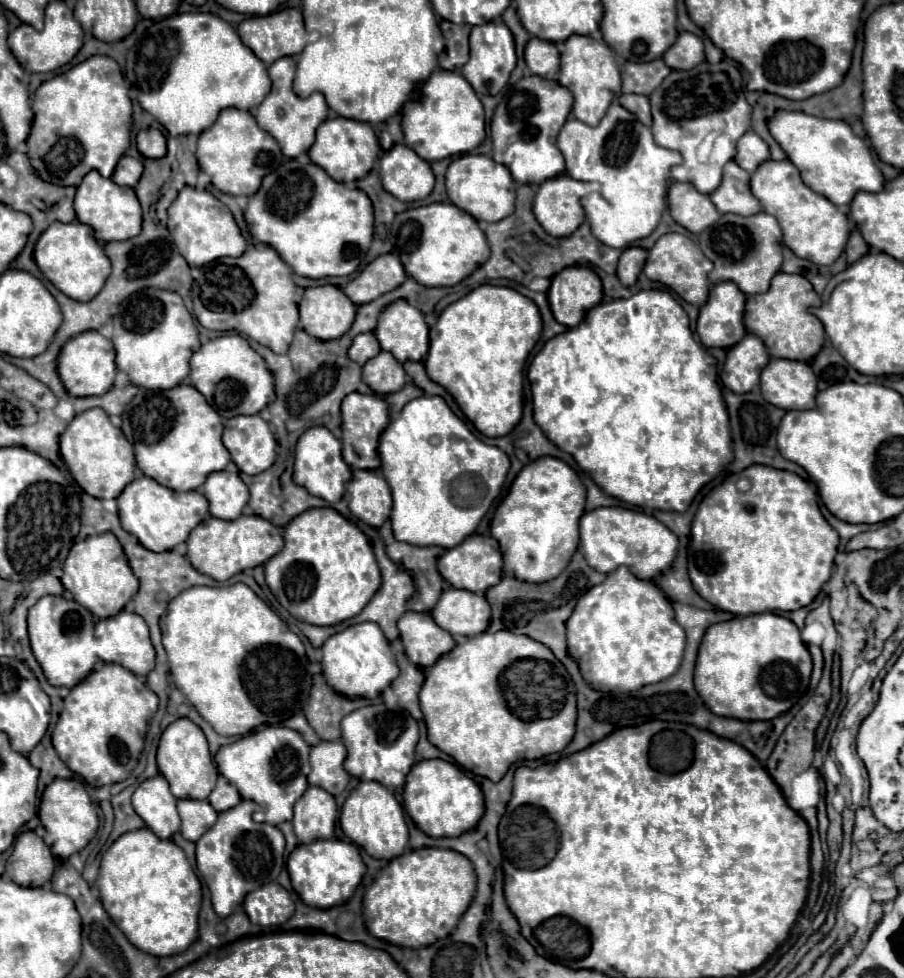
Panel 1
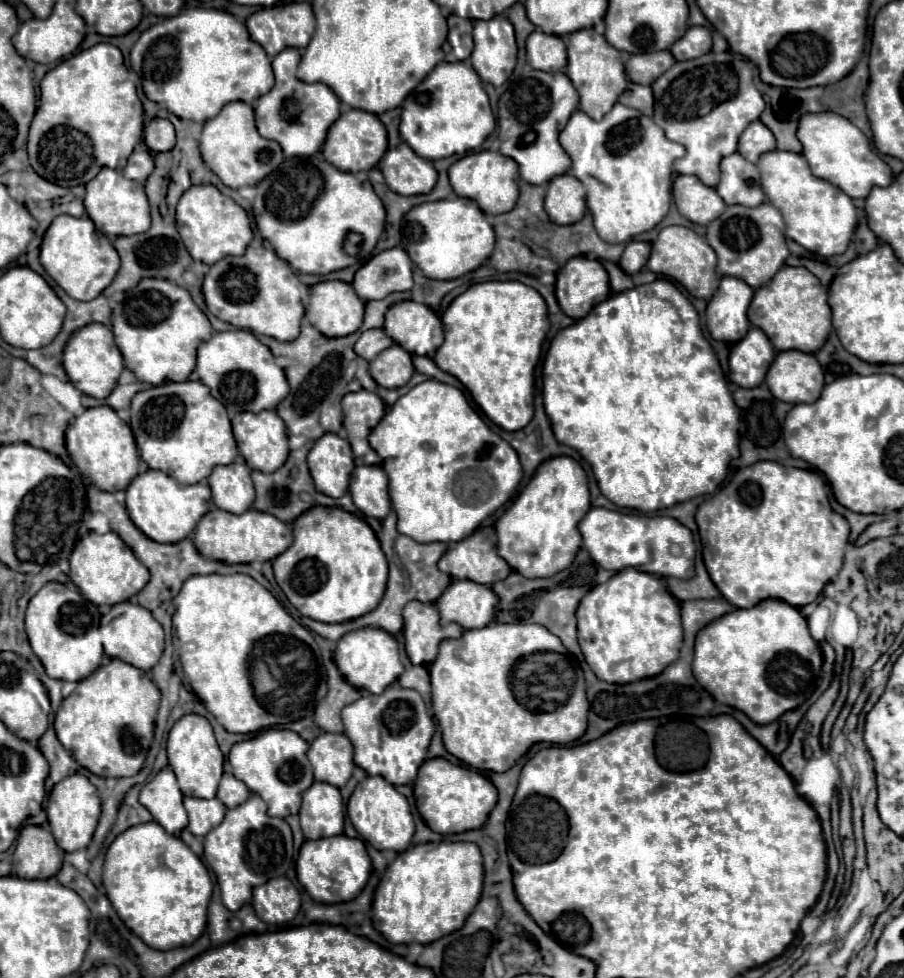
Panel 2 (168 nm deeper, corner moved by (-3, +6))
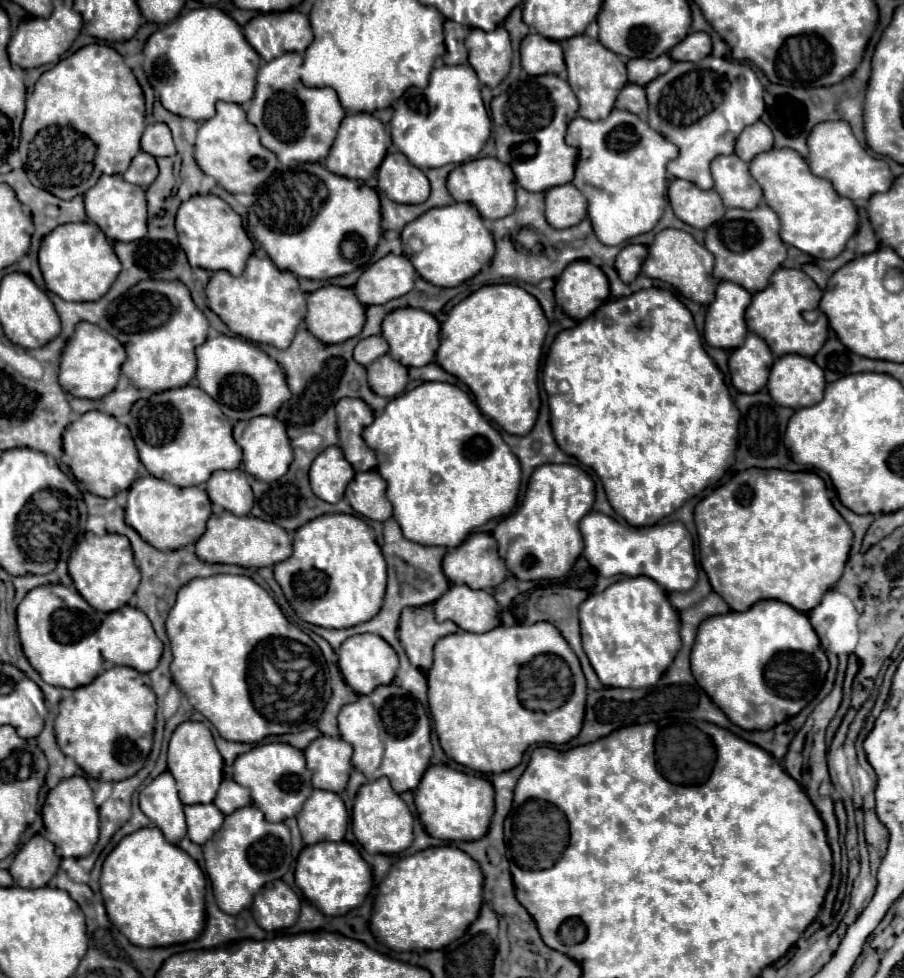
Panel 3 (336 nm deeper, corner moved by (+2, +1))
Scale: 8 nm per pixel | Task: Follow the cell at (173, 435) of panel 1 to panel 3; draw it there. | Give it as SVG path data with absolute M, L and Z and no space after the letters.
M197 386L173 388L141 398L131 408L129 430L143 466L155 478L173 486L201 486L215 470L235 470L241 464L241 448L231 434L231 422L219 404Z

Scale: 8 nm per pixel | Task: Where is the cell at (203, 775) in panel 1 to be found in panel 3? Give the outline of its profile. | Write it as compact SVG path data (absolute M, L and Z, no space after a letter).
M183 722L169 742L169 772L173 774L183 804L211 804L223 780L223 758L203 722Z

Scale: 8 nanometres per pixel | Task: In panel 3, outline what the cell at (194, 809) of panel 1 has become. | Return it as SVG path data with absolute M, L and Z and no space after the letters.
M195 804L195 806L185 806L185 816L187 816L187 826L189 826L189 838L203 846L223 824L223 814L215 804Z

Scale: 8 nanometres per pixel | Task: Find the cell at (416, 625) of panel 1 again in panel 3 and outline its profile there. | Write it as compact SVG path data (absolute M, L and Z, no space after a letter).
M433 606L405 608L401 612L399 640L409 660L419 670L429 670L433 664L433 644L447 634L455 634L459 626L451 620L439 624L433 614Z

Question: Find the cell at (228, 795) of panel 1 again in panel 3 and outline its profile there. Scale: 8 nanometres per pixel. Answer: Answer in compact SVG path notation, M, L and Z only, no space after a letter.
M223 780L213 804L217 804L217 808L221 808L223 814L231 814L237 808L251 804L251 796L249 796L249 790L237 784L235 780Z

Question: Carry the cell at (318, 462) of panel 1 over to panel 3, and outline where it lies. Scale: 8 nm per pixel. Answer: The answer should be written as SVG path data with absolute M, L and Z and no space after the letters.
M331 446L319 454L309 470L311 488L325 502L339 502L353 476L355 472L339 446Z

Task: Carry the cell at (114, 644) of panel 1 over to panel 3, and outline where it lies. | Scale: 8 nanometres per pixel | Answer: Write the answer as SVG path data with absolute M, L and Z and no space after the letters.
M123 606L123 608L107 614L107 618L103 620L103 624L99 628L99 648L101 648L101 654L105 660L119 664L119 666L135 668L139 672L151 672L157 666L161 652L163 652L163 644L155 636L155 630L153 630L149 618L133 606Z

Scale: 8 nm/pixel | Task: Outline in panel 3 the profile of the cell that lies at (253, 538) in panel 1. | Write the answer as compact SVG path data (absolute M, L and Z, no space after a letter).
M217 510L207 522L205 534L195 544L195 554L205 562L219 564L237 564L243 568L261 568L283 562L291 556L291 538L289 534L273 524L255 516L235 516L227 510Z

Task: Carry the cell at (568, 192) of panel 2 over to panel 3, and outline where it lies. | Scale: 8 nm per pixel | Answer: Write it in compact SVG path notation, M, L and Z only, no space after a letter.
M563 184L545 192L545 216L553 228L577 226L585 214L587 198L573 184Z

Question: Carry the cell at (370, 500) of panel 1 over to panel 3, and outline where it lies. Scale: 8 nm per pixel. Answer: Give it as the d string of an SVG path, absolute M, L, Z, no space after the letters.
M377 470L357 472L345 492L349 504L355 512L371 520L391 518L391 504L387 500L387 482L379 476Z

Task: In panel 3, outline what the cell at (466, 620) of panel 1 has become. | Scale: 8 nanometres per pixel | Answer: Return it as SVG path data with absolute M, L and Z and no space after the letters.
M451 586L441 600L435 602L439 622L453 620L467 632L489 632L499 626L499 604L487 590L471 590L469 586Z

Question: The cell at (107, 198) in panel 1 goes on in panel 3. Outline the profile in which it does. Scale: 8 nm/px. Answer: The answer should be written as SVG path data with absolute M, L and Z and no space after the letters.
M101 176L101 180L85 192L85 210L87 220L97 224L109 240L133 242L141 240L147 234L147 200L145 190L141 186L129 184L123 176Z

